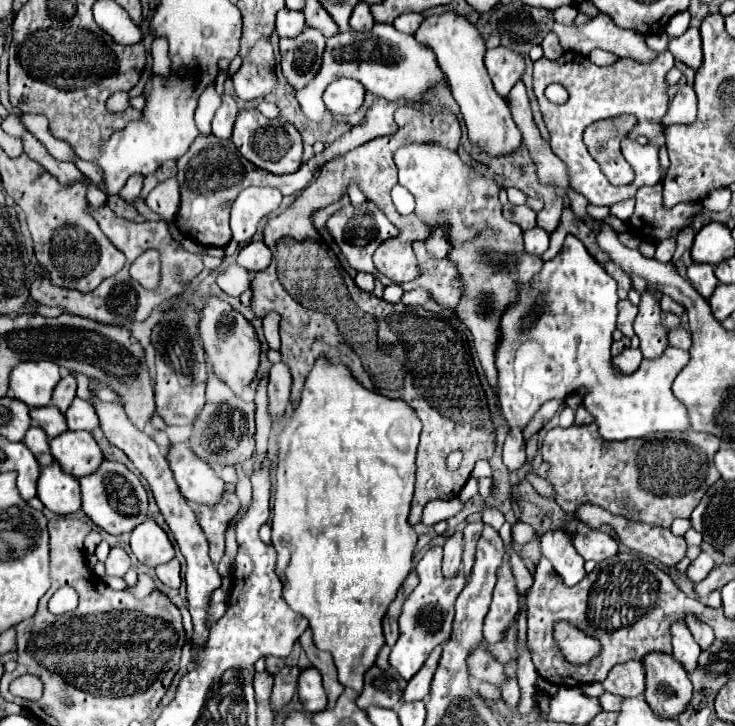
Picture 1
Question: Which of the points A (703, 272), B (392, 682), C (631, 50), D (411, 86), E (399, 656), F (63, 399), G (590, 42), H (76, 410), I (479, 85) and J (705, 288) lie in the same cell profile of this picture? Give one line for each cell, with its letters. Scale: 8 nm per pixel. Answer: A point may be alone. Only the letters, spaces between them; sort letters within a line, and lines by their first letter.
A J
B
C G
D
E
F
H
I

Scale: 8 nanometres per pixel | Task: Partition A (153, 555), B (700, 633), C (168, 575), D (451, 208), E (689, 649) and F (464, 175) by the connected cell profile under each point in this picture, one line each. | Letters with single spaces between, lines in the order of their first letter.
A
B
C
D F
E

